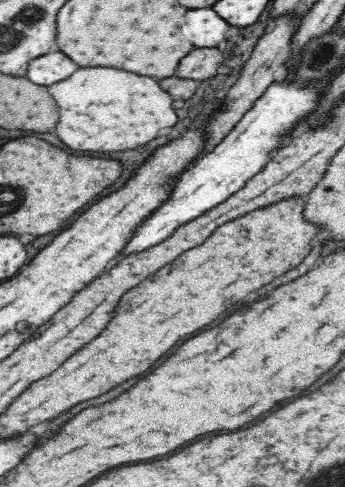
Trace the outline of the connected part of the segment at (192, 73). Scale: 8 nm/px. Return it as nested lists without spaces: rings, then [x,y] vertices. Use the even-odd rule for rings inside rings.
[[[222,47],[209,49],[195,49],[185,59],[181,59],[177,77],[181,79],[199,79],[205,81],[218,75],[218,70],[223,68]]]

